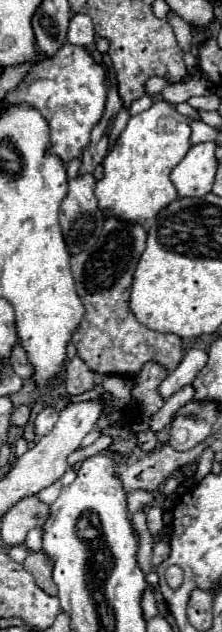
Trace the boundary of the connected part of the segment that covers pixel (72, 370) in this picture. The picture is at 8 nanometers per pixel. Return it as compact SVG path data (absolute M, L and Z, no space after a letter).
M75 356L69 364L67 364L67 372L65 372L65 386L69 394L81 394L85 390L93 388L93 378L95 372L79 358Z

